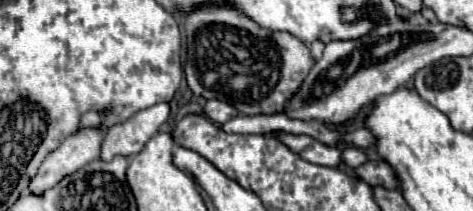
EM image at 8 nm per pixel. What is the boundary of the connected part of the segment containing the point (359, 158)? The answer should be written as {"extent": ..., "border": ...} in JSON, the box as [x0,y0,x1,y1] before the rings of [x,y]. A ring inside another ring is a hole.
{"extent":[342,147,368,169],"border":[[[348,147],[348,149],[344,149],[342,159],[344,159],[344,163],[348,163],[348,165],[350,165],[350,167],[354,167],[354,169],[368,161],[366,153],[364,153],[362,149],[358,149],[358,147]]]}

